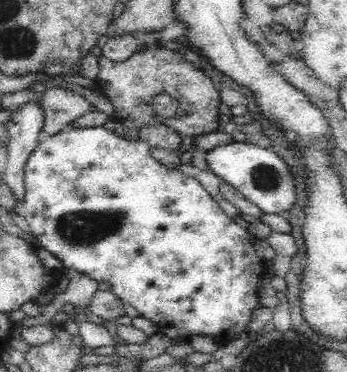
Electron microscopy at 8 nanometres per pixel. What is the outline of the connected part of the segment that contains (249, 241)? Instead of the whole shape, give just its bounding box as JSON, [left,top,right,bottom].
[20,126,264,346]

